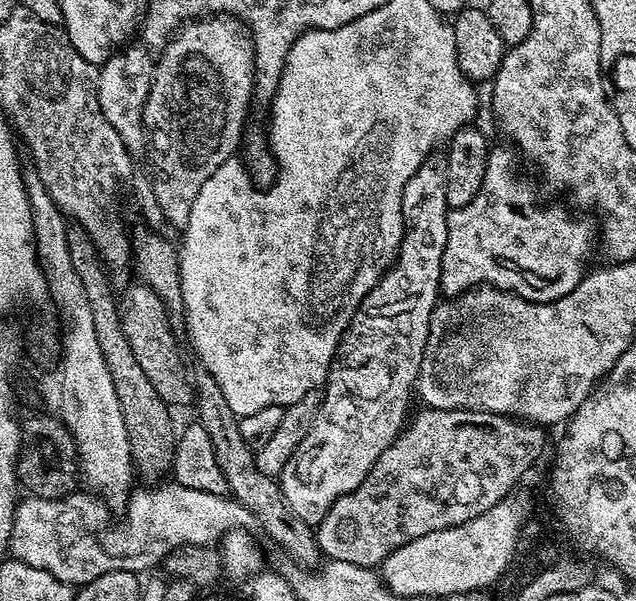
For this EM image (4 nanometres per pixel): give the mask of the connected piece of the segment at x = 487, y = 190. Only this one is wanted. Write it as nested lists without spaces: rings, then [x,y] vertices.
[[[510,147],[507,148],[491,148],[489,162],[485,166],[485,182],[481,182],[477,198],[473,198],[469,206],[453,208],[447,213],[449,250],[443,255],[443,273],[439,279],[444,297],[460,296],[470,288],[490,286],[517,294],[534,304],[544,304],[565,298],[565,294],[569,294],[583,281],[588,271],[587,259],[591,251],[597,248],[596,225],[574,216],[579,214],[570,207],[567,209],[559,204],[551,204],[548,208],[542,208],[535,201],[530,182],[515,173],[516,153]]]

